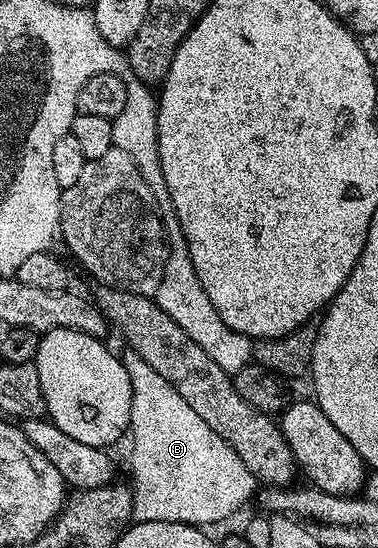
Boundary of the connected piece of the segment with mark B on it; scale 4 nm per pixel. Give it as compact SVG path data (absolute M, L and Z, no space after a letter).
M137 356L132 360L128 369L133 390L133 521L186 522L211 528L232 517L253 496L256 485L256 478L236 454L235 445L195 413L168 376L160 376L148 360Z

